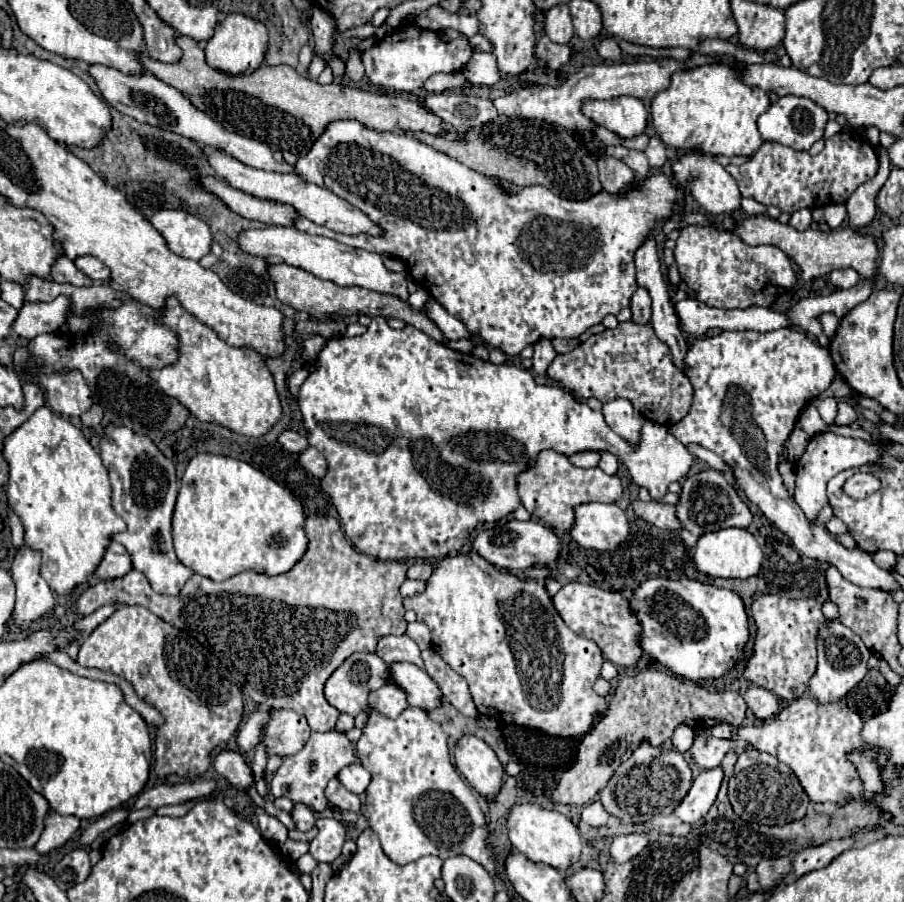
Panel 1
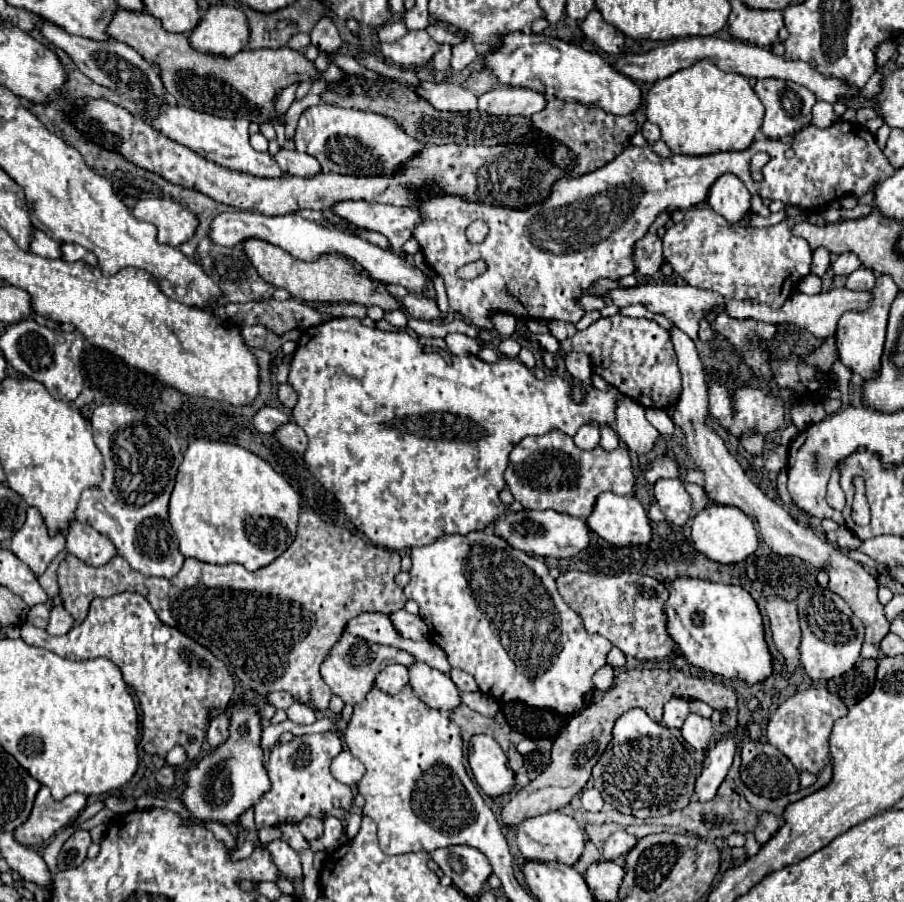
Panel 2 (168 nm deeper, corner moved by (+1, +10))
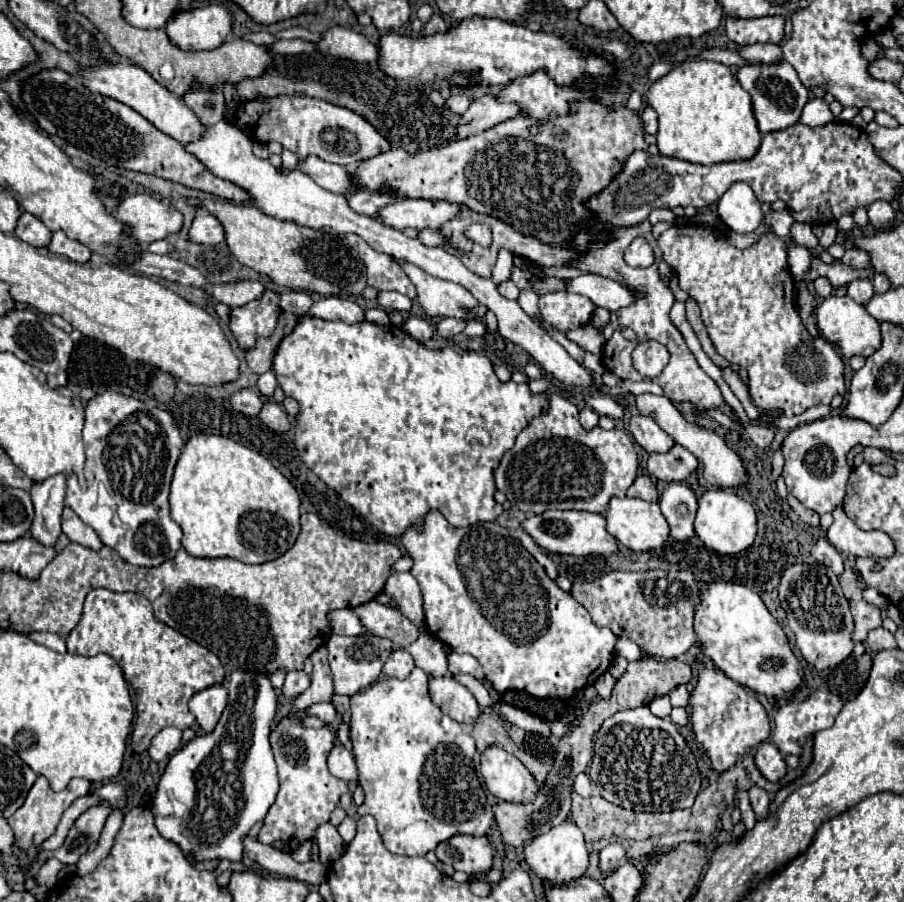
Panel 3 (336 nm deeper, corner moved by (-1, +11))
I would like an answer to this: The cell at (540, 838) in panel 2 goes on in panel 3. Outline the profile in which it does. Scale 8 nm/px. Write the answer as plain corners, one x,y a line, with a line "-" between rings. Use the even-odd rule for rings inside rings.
570,820
550,828
548,832
544,832
536,838
532,838
524,846
524,856
526,856
526,864
546,884
564,884
564,882
576,880
578,876
582,876
586,872
586,866
588,866
588,850
584,844
584,834

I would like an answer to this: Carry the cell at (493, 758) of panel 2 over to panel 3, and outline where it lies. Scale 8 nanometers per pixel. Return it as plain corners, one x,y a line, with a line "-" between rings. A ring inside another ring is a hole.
488,746
480,754
480,772
490,794
500,800
530,802
538,792
538,784
534,782
532,774
504,748

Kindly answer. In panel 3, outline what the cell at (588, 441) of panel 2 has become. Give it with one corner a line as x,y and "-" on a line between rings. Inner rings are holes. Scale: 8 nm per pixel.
590,408
580,410
580,424
582,424
582,428
586,428
586,430
596,428
596,426
598,426
598,414
596,414
594,410
590,410

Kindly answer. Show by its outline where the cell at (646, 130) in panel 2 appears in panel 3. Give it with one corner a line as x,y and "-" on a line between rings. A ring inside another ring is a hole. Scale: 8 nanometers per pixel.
648,106
642,114
642,122
644,122
644,130
648,134
656,134
658,132
658,120
656,120
656,112

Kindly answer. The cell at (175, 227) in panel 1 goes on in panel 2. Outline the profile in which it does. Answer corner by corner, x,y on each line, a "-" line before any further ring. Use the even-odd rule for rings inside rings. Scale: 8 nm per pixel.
162,197
162,199
140,199
132,215
140,221
148,221
156,225
158,229
158,241
166,245
180,245
188,237
194,235
198,227
198,219
194,213
190,213
186,207
182,207
178,201
172,197

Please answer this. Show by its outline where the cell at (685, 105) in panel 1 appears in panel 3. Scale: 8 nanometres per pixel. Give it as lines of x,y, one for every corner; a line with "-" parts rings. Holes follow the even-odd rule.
708,60
676,64
664,78
650,86
646,98
658,114
658,148
662,156
674,156
680,160
690,160
694,164
716,164
722,160
748,160
758,150
762,136
754,118
752,98
724,64

